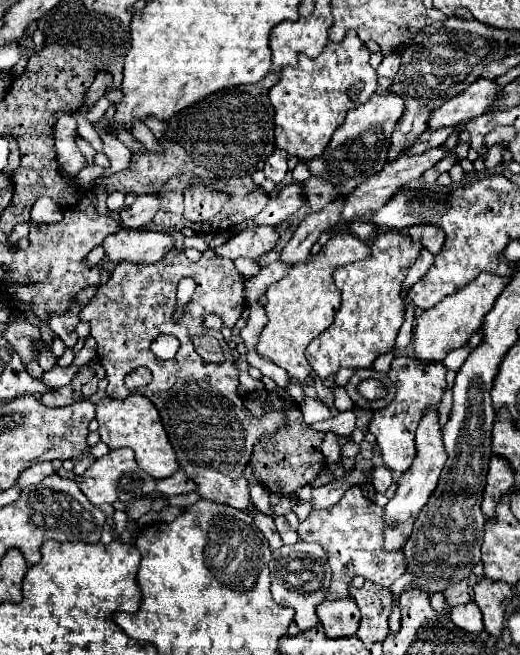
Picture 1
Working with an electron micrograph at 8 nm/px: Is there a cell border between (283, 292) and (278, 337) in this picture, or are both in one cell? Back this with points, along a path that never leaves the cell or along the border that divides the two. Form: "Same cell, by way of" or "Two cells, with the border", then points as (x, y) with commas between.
Same cell, by way of (278, 316)

